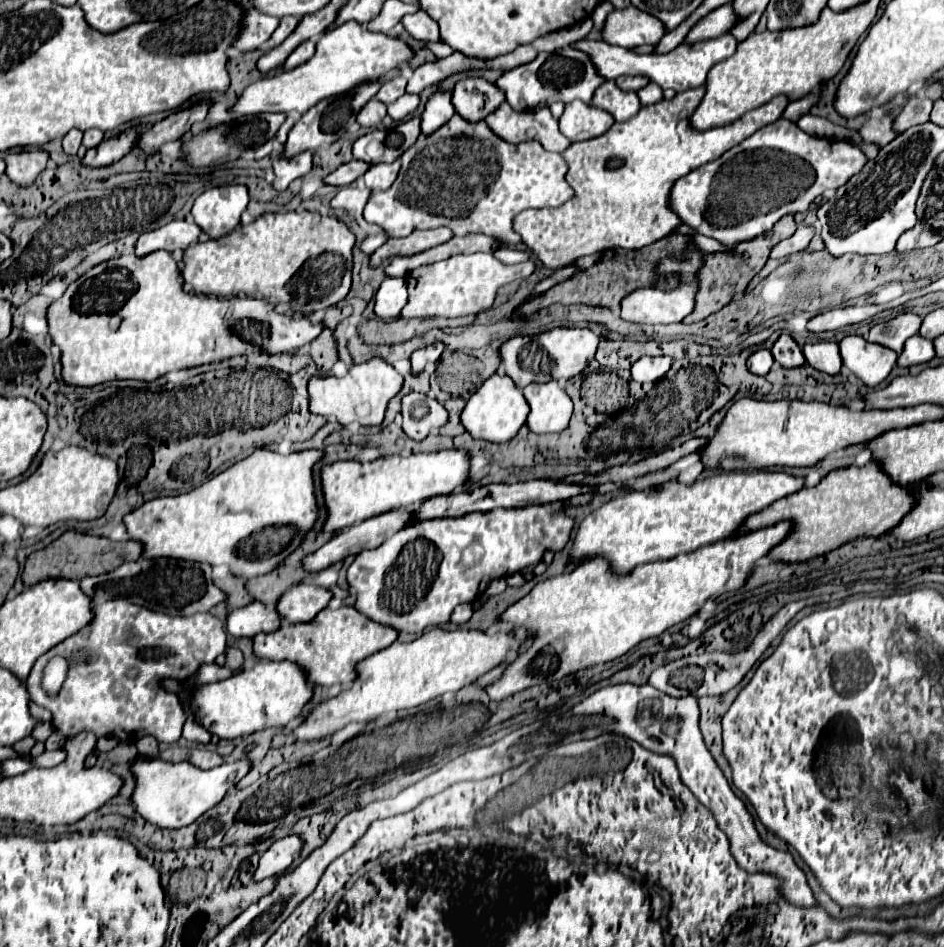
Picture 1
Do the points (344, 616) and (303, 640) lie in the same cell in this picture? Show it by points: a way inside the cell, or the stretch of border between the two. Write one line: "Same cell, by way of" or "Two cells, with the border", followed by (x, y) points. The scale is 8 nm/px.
Same cell, by way of (324, 629)

